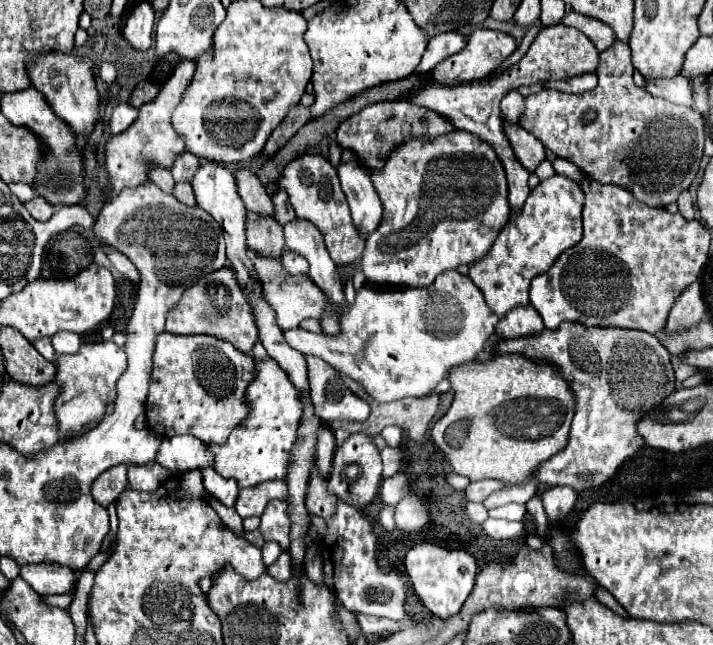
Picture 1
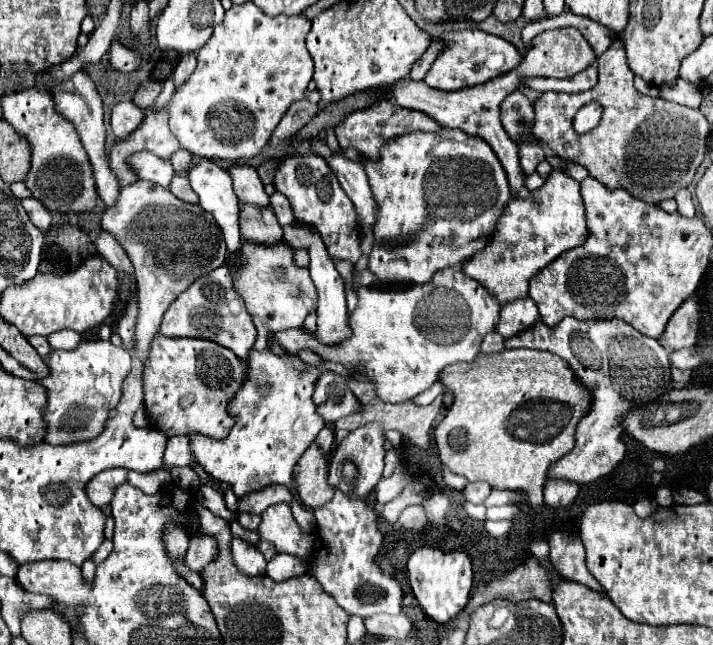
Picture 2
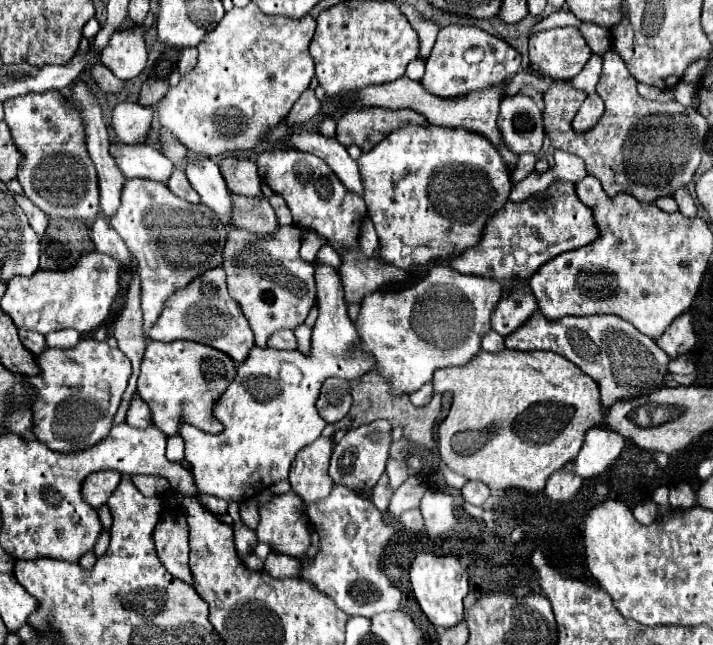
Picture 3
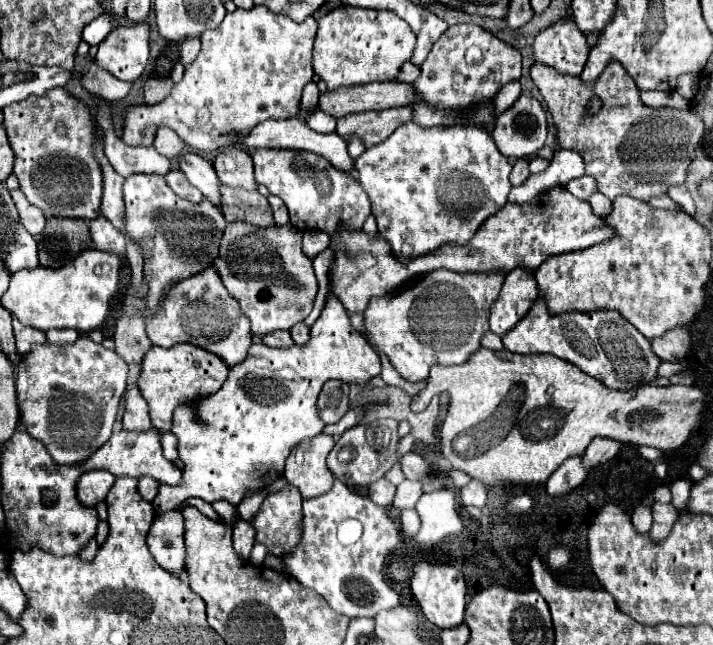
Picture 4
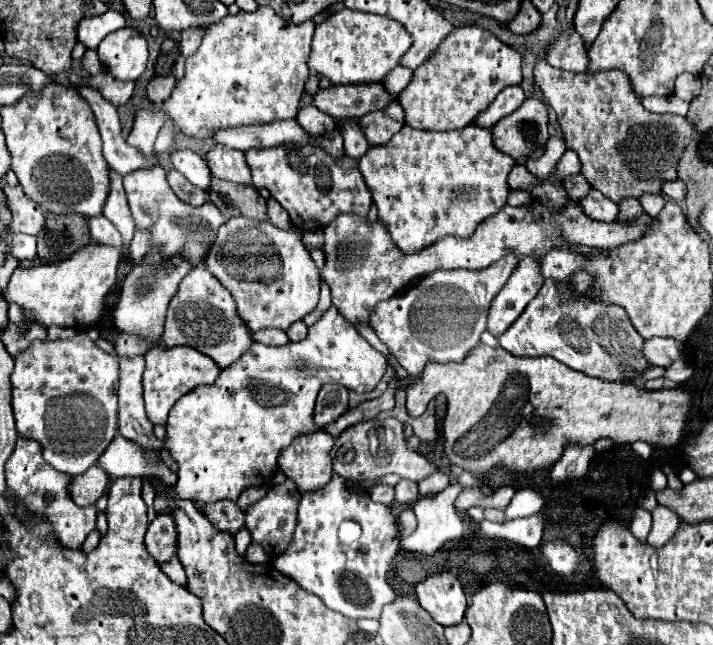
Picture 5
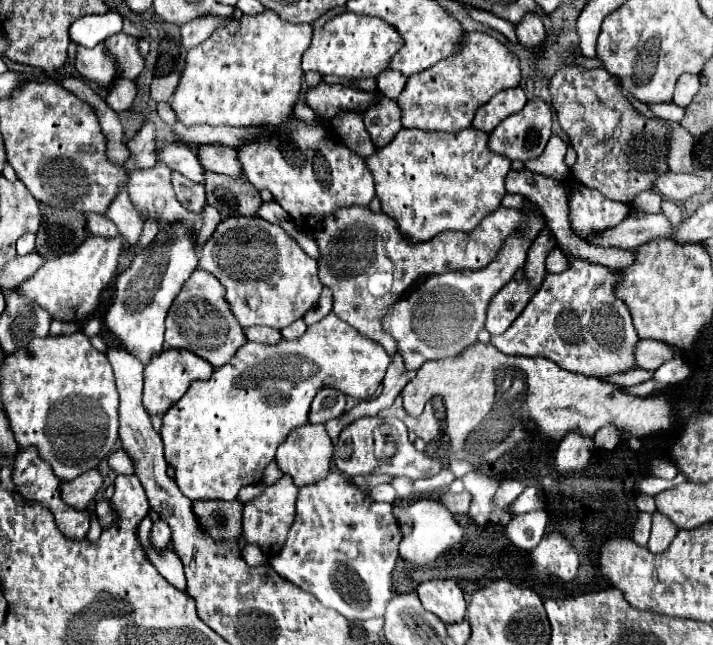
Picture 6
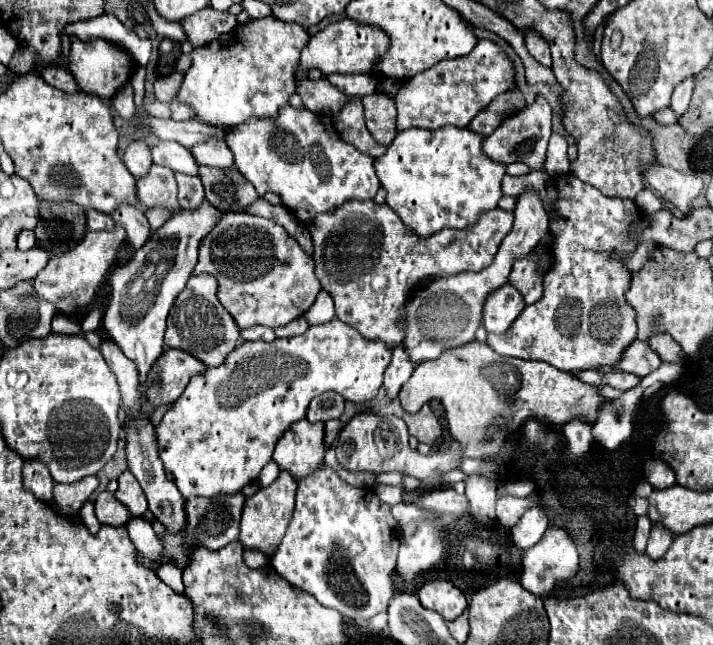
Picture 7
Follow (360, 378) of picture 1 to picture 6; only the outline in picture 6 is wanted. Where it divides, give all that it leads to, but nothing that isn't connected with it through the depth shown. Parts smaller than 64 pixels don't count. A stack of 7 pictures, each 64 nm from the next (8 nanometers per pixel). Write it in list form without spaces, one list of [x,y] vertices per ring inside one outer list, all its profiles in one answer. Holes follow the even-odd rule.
[[[528,204],[524,210],[532,212],[528,236],[512,236],[512,240],[508,240],[508,244],[500,248],[492,264],[482,270],[456,270],[428,276],[428,280],[420,284],[414,292],[390,306],[390,310],[382,318],[382,328],[396,340],[398,352],[404,358],[404,366],[408,372],[416,372],[428,360],[460,356],[466,348],[478,342],[478,332],[484,328],[486,308],[492,296],[514,278],[516,270],[524,266],[526,252],[532,240],[544,228],[544,220],[538,216],[540,212],[536,206]],[[248,328],[244,330],[244,334],[250,342],[262,342],[262,344],[278,344],[282,340],[280,330],[276,328]]]

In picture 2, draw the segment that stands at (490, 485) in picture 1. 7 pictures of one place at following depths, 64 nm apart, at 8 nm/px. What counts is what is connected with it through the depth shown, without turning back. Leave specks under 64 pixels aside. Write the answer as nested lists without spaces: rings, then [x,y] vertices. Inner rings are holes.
[[[472,482],[472,484],[466,484],[466,500],[468,502],[474,502],[474,504],[482,504],[488,494],[490,494],[492,486],[488,482]]]

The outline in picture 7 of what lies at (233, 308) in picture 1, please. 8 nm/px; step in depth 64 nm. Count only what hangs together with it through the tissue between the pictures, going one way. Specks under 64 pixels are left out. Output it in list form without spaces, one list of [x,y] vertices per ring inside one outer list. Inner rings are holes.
[[[210,274],[190,276],[186,288],[178,294],[168,314],[168,330],[164,338],[164,344],[168,348],[190,352],[206,366],[224,364],[226,356],[242,342],[240,328],[234,324],[234,318],[228,314],[228,310],[220,304],[216,292],[218,292],[218,280],[214,276]]]

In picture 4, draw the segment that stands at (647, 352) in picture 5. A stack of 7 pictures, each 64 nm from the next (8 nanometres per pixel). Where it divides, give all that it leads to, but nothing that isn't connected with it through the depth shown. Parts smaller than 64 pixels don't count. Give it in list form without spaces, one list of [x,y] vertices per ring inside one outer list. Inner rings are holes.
[[[678,326],[668,330],[664,336],[652,340],[652,350],[666,362],[674,362],[686,356],[686,352],[692,346],[692,336],[688,332],[688,328]]]

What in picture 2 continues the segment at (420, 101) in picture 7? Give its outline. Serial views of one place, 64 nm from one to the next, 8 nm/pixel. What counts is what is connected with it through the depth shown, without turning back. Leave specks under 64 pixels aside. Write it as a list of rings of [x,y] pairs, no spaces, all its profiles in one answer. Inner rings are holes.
[[[478,28],[464,30],[464,32],[444,32],[440,38],[448,42],[448,48],[438,56],[438,60],[424,76],[424,82],[438,90],[450,92],[466,86],[484,84],[520,64],[520,52],[514,48],[512,42],[494,34],[486,34],[484,30]]]

